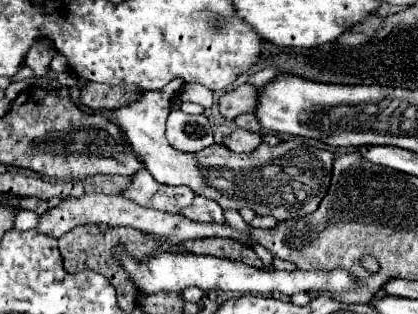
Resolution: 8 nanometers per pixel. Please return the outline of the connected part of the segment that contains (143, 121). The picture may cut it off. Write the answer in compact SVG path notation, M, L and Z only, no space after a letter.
M172 80L168 86L156 92L142 90L138 100L112 110L118 128L130 142L134 154L142 160L144 168L160 182L170 186L188 186L198 196L216 200L224 210L252 208L260 216L274 216L276 220L300 218L312 214L320 200L326 196L332 176L334 154L324 148L310 146L298 138L286 140L280 146L262 144L254 152L236 154L220 144L212 144L202 152L184 154L174 150L166 136L166 118L172 110L172 100L180 94L184 82Z

